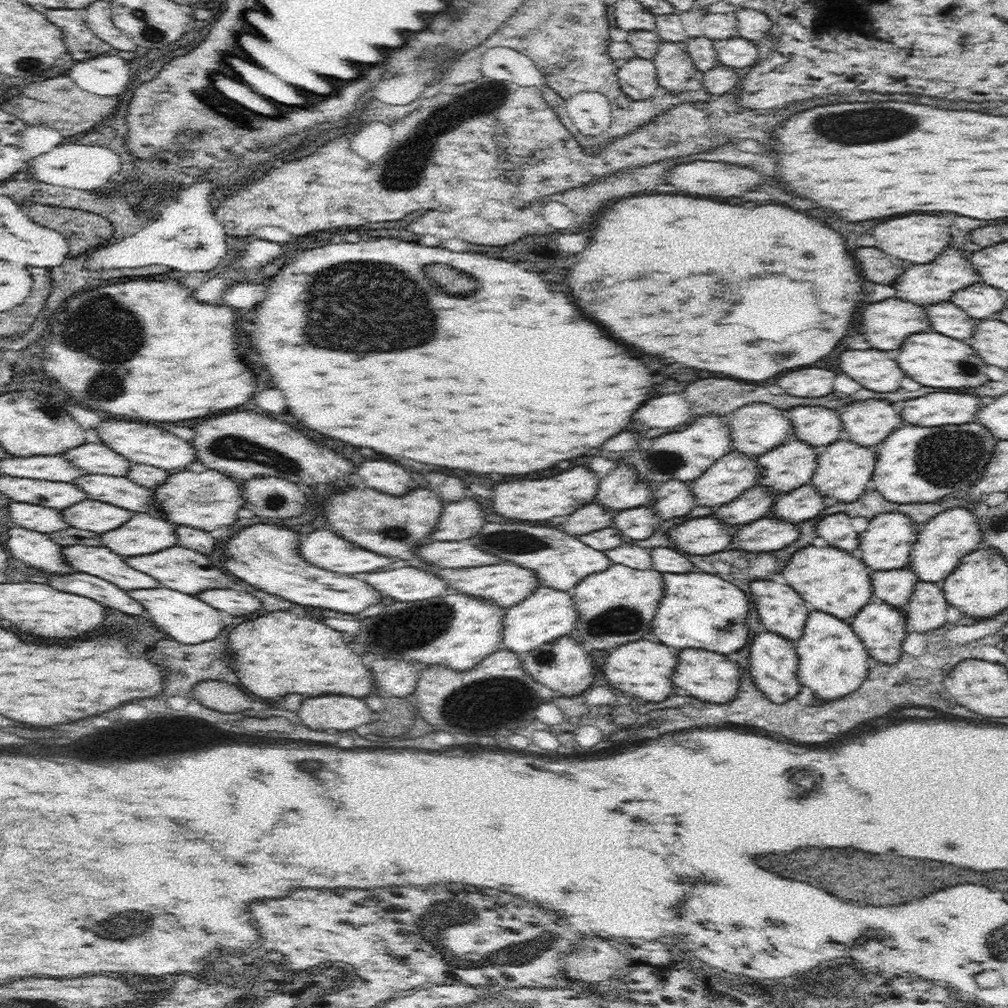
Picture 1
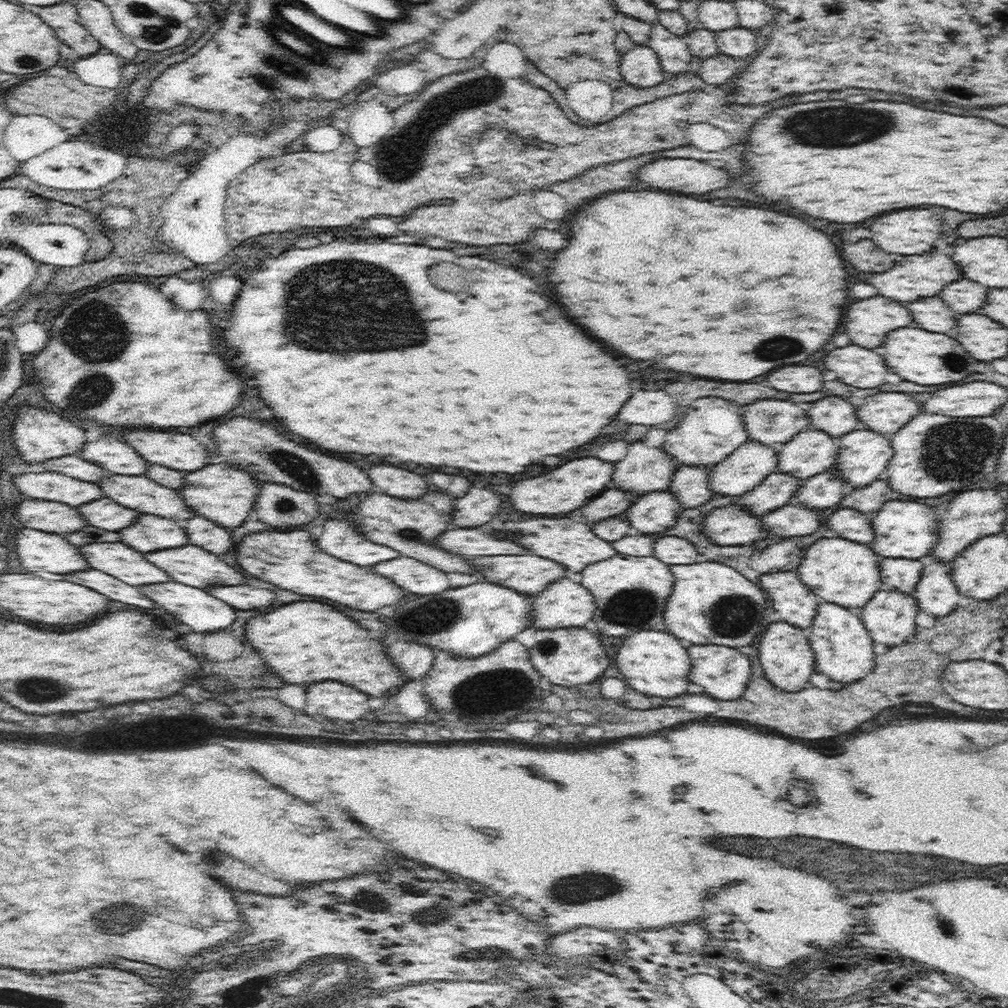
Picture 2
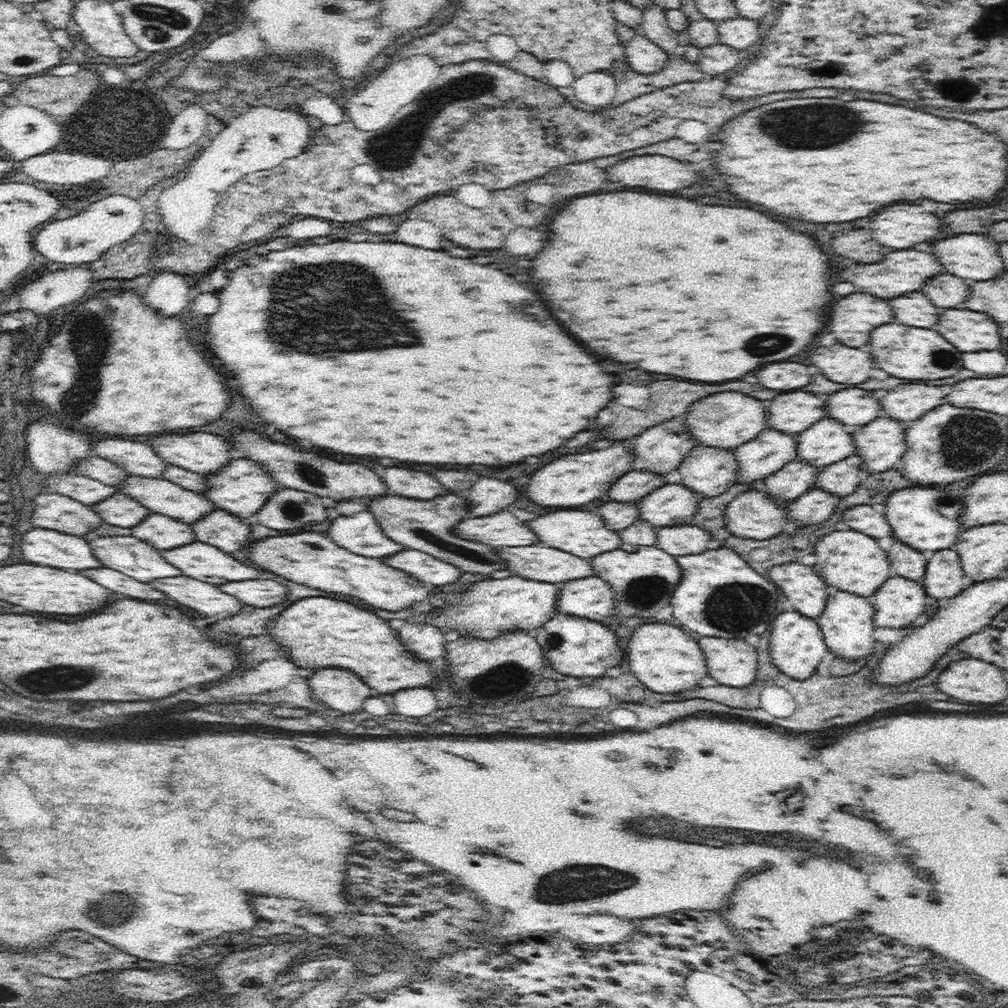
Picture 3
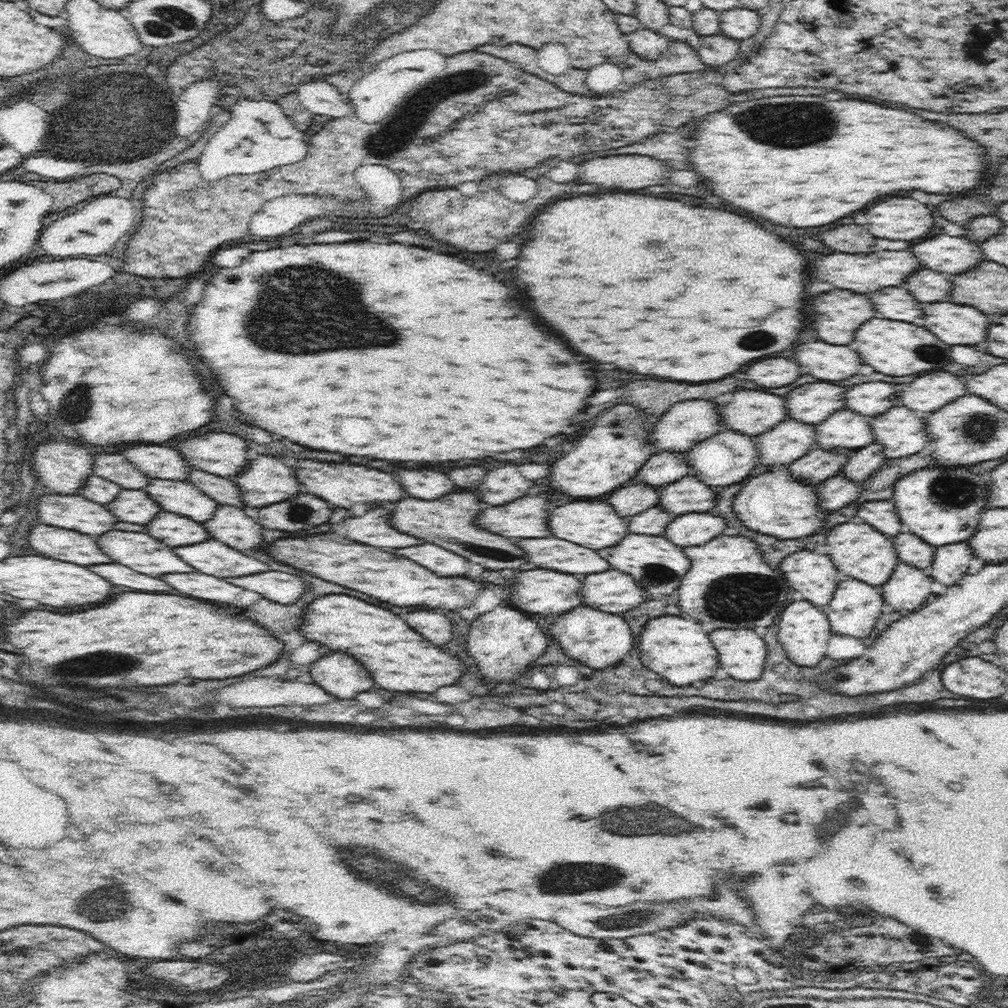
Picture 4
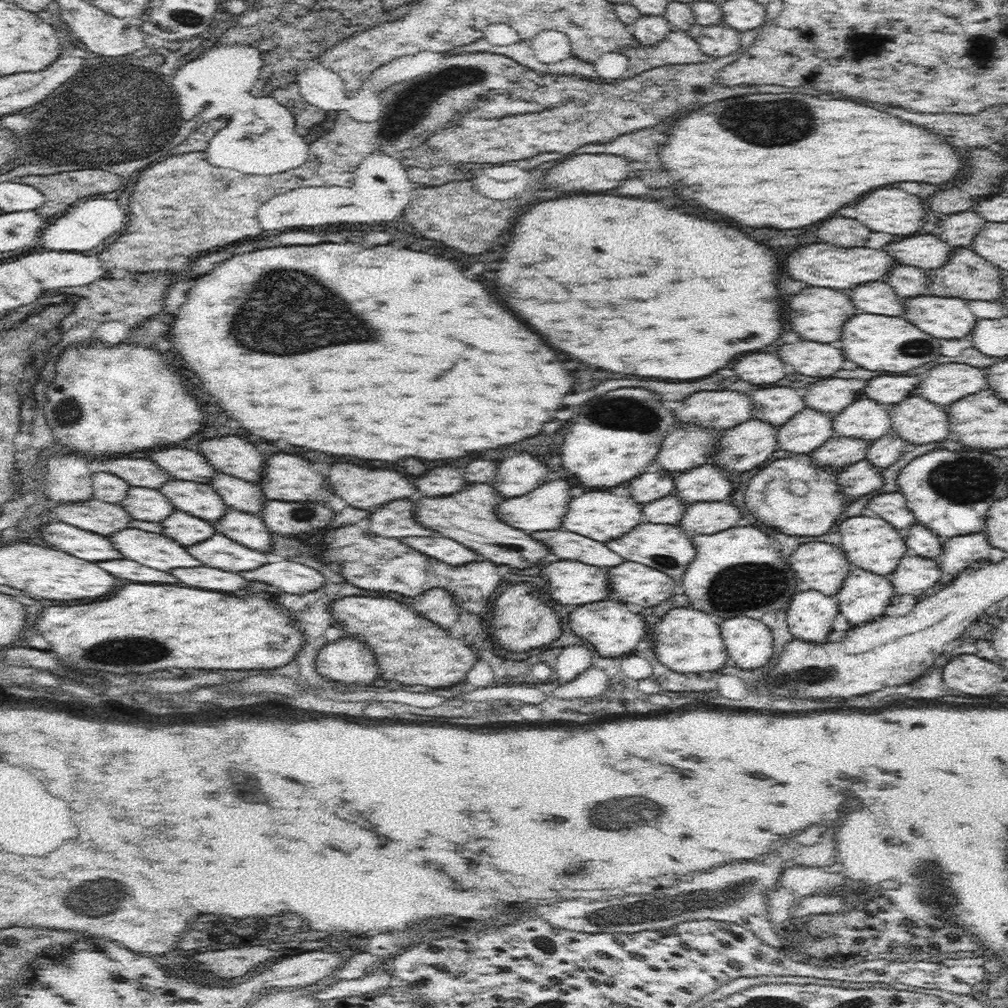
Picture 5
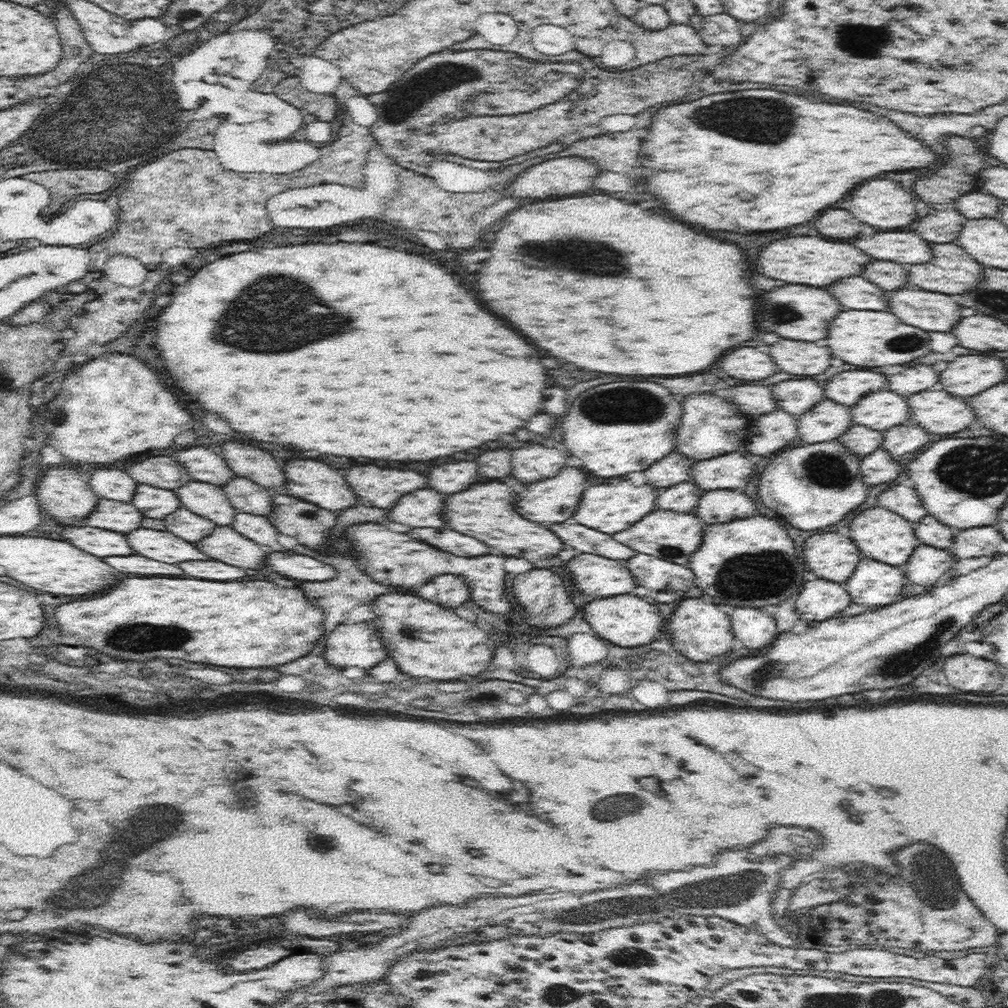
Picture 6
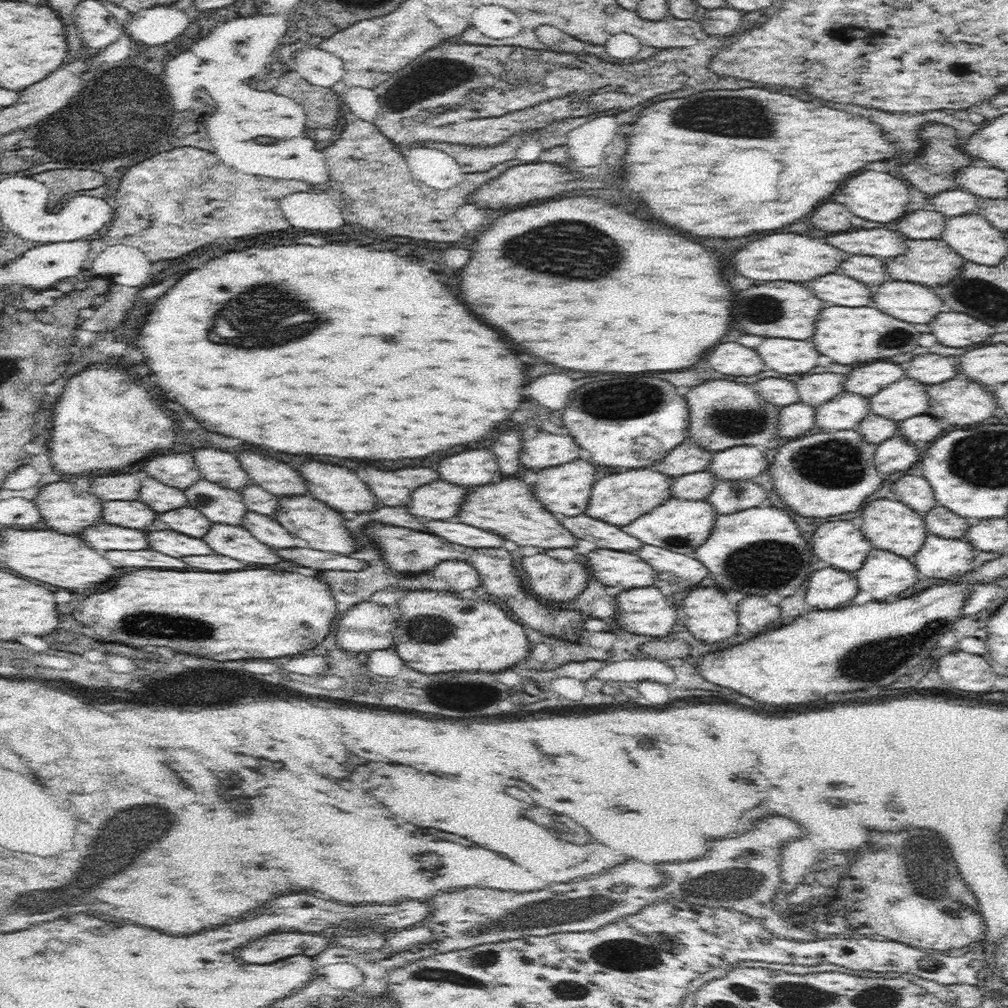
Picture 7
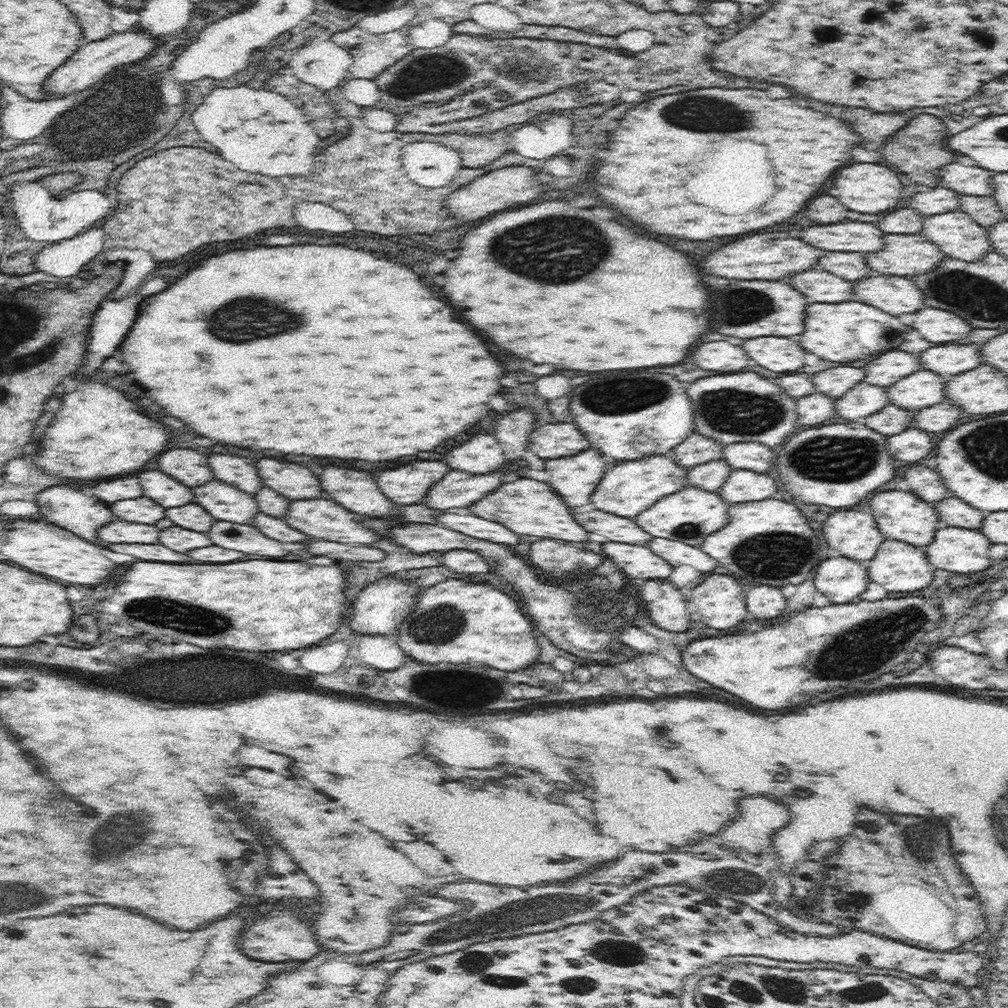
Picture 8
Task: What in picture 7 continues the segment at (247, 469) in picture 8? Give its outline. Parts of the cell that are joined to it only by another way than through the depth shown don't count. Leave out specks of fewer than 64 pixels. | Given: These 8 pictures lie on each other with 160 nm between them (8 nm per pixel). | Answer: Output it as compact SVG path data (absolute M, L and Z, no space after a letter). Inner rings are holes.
M214 448L194 450L196 464L200 468L202 478L210 482L222 482L226 488L244 488L248 484L248 474L242 470L236 456L228 452L220 452Z

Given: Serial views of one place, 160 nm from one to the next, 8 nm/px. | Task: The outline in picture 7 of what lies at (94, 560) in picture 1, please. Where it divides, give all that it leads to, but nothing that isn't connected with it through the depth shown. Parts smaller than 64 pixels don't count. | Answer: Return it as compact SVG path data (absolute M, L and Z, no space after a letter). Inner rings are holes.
M158 530L148 534L148 542L154 550L164 552L168 556L192 556L192 554L214 554L214 550L198 538L174 532L174 530Z

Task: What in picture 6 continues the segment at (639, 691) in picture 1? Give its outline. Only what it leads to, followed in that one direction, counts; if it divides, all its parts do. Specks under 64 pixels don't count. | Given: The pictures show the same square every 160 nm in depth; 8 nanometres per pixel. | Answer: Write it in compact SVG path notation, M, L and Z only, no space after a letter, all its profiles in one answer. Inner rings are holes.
M682 599L673 610L666 630L671 633L672 647L694 662L710 661L731 650L734 632L732 632L730 615L702 599Z

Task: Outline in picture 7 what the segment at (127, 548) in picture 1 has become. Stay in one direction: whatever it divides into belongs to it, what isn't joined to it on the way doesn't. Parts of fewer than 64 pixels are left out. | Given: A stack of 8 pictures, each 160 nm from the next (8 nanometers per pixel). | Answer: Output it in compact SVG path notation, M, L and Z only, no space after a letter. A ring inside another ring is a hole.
M188 506L160 514L160 520L166 522L172 530L182 532L186 536L194 536L194 538L204 538L212 526L212 522L206 520L206 516L200 510L188 508Z

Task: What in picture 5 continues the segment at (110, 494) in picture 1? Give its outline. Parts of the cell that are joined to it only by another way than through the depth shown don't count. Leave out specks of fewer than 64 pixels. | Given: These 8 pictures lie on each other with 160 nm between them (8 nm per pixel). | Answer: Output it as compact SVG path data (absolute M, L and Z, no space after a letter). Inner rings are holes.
M172 480L160 488L168 500L184 512L190 512L198 518L216 522L226 514L226 506L218 492L210 484L198 484L190 480Z

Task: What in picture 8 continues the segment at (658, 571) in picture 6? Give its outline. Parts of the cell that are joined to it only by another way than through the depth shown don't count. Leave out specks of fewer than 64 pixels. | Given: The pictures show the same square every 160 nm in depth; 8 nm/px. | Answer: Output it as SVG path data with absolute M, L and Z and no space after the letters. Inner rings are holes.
M653 537L647 545L654 554L668 561L672 568L676 565L692 565L702 573L710 574L718 565L718 561L700 549L700 546L690 546L680 541Z

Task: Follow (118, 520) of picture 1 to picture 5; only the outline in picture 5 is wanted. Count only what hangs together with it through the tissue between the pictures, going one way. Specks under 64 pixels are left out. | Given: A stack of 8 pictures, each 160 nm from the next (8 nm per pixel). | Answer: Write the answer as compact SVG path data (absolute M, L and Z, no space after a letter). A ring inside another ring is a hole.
M132 486L120 504L132 518L146 522L162 522L174 512L174 506L162 492L142 486Z

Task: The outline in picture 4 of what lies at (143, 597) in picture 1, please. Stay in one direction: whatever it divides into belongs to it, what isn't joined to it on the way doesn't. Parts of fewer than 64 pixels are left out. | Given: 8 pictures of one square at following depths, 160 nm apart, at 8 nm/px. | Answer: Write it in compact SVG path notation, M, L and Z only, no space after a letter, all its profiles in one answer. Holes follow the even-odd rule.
M200 572L166 574L162 578L184 596L202 598L216 604L238 604L238 598L242 594L240 586L228 584L224 578L216 578L216 576L208 576Z

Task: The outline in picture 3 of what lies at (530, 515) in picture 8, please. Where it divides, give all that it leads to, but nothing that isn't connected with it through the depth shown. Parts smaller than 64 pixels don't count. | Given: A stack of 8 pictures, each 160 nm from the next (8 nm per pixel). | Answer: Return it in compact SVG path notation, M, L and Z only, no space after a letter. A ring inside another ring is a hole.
M454 494L438 496L434 500L410 500L404 496L386 496L374 502L371 501L368 510L374 515L376 523L384 530L386 536L398 541L398 544L404 545L405 548L434 555L448 564L456 565L464 573L487 575L496 570L506 569L506 561L492 547L462 539L452 531L458 523L470 516L464 498L458 498ZM432 528L440 528L442 536L438 530L432 530Z

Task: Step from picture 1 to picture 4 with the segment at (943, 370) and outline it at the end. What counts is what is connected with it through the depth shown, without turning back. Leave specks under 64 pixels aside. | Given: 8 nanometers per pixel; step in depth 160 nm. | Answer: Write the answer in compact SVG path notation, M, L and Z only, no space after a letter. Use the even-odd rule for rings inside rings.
M882 318L868 320L866 324L862 324L862 328L856 330L854 344L862 364L869 364L876 372L888 376L920 375L944 370L944 366L953 362L951 346L938 340L926 328L906 324L900 320L882 320Z

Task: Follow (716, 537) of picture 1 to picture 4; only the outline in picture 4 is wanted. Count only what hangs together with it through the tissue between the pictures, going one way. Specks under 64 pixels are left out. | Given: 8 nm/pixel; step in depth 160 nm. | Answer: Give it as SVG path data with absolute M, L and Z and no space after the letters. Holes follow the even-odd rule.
M774 468L771 471L766 471L763 474L745 480L745 483L740 485L739 491L732 500L732 508L744 526L762 534L775 536L777 539L782 540L810 536L810 534L820 532L818 528L824 526L824 520L827 520L828 516L832 513L820 507L818 491L816 491L817 486L796 481L792 477L792 473L790 473L790 469L778 471Z

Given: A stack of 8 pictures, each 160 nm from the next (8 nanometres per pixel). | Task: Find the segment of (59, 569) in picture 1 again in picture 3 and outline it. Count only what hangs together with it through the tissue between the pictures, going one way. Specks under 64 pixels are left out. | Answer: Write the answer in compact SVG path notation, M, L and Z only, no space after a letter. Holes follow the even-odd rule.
M34 527L24 534L21 550L28 563L54 568L98 568L102 566L84 538L58 530Z

